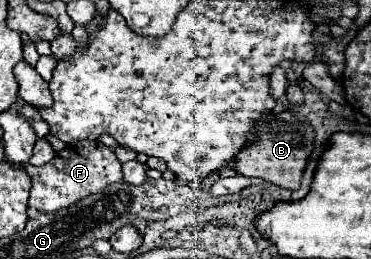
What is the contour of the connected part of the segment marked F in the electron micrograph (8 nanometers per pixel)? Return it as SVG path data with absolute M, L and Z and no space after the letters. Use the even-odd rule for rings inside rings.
M80 140L74 144L68 144L64 150L56 152L56 156L44 164L44 166L24 166L26 174L32 178L32 190L30 190L30 208L38 212L58 212L62 208L68 208L82 198L100 192L112 182L122 180L122 164L116 158L114 150L104 146L102 142L94 140Z

